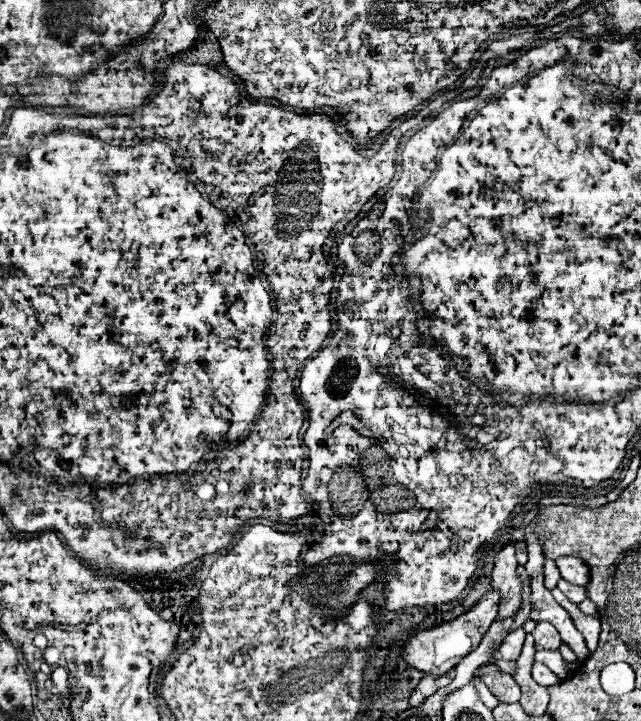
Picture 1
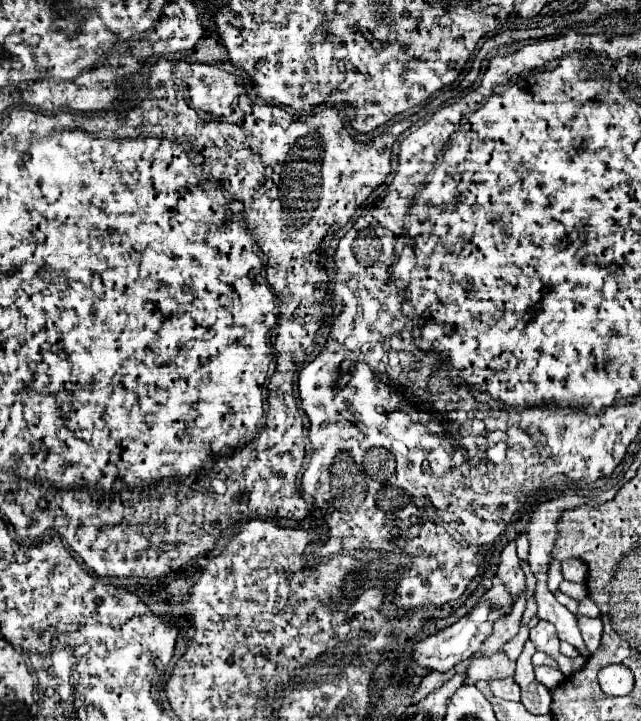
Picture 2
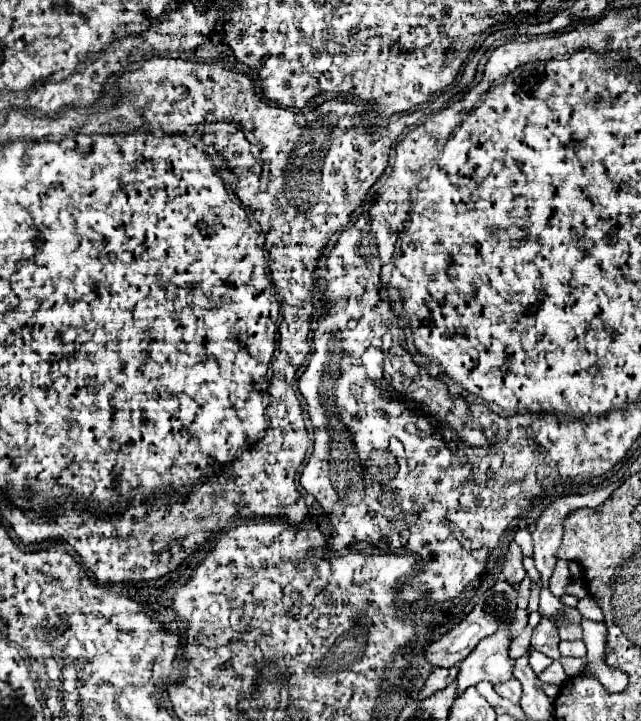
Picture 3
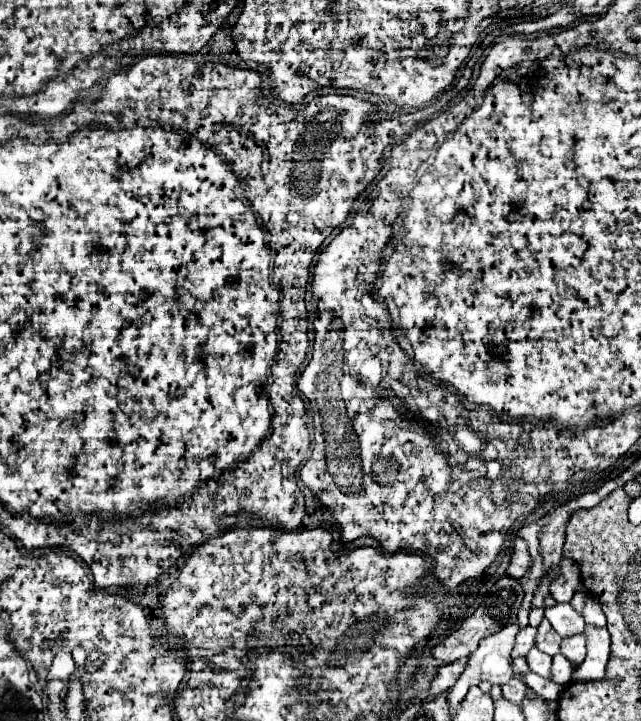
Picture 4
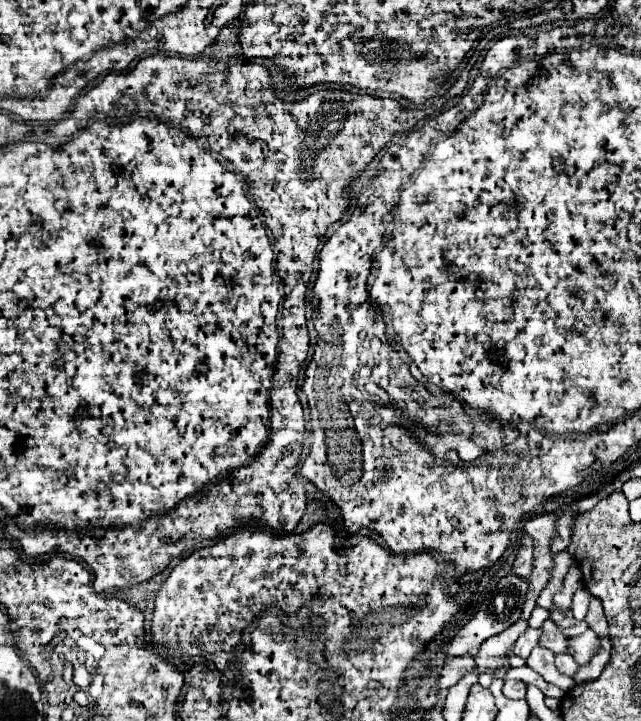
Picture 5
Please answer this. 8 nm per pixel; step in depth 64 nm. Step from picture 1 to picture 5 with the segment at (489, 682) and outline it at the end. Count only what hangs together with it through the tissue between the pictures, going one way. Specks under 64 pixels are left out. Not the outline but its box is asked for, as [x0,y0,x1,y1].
[502,680,526,700]

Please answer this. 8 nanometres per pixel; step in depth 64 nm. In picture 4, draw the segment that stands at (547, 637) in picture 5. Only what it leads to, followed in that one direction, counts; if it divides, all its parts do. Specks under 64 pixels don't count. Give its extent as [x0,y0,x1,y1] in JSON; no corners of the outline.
[536,618,560,656]

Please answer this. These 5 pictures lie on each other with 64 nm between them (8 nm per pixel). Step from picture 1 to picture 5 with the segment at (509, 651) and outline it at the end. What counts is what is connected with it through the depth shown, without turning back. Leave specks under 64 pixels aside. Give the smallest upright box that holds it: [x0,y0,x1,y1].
[514,628,540,660]

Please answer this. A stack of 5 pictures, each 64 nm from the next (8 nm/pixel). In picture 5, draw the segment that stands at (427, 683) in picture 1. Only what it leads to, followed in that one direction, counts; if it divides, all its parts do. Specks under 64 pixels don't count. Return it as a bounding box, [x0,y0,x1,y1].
[438,656,474,690]

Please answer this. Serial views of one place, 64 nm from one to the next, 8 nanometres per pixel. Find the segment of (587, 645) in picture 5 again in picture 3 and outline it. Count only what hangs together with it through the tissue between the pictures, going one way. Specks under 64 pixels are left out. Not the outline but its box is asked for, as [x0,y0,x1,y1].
[560,642,586,656]

